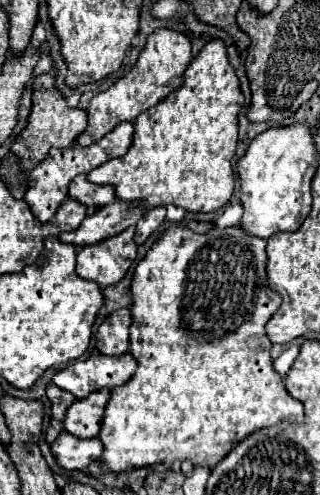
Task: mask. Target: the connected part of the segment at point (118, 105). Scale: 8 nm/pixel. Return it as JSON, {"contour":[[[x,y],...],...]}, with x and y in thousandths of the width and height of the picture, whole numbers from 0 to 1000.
{"contour":[[[494,57],[494,61],[513,61],[513,77],[463,77],[413,141],[388,158],[375,158],[356,174],[344,174],[331,186],[313,186],[281,202],[269,218],[275,255],[269,255],[269,267],[256,267],[231,283],[238,295],[281,295],[375,246],[413,246],[438,226],[463,222],[469,214],[488,214],[506,198],[519,198],[519,190],[531,190],[569,170],[569,149],[588,137],[600,117],[594,81],[563,65],[544,65],[525,57]]]}

